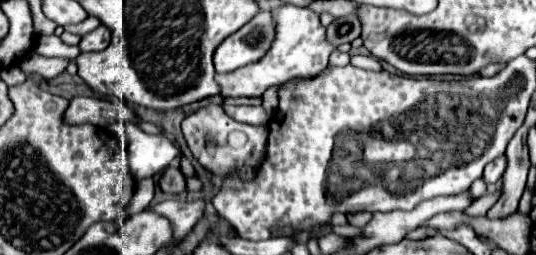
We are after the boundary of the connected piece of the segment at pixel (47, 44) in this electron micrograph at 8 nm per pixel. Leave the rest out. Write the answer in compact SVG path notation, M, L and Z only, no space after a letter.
M54 34L38 36L34 50L45 57L62 57L71 61L81 53L78 46L67 45Z

